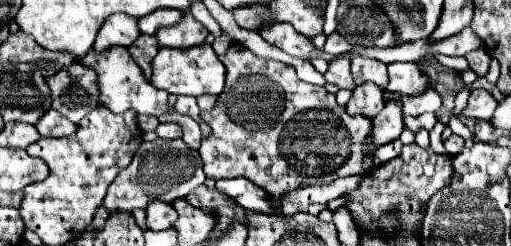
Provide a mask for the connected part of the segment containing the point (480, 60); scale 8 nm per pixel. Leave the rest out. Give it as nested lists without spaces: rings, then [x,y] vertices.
[[[474,50],[470,54],[466,54],[468,66],[478,74],[478,76],[486,76],[488,72],[488,64],[490,64],[490,56],[486,50]]]

